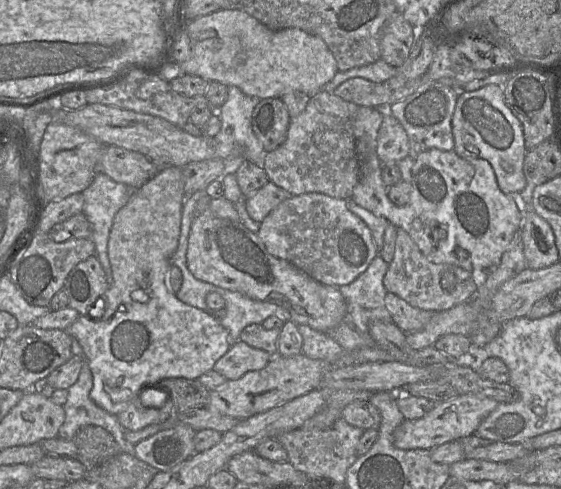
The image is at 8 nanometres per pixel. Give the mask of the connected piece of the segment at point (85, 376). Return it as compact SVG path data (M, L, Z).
M83 357L83 366L78 380L68 391L68 398L63 408L65 421L60 427L58 436L65 440L74 440L80 428L88 425L99 426L113 437L120 447L120 453L135 456L135 445L125 438L125 429L116 415L108 413L96 405L90 398L93 387L93 376L90 367Z

